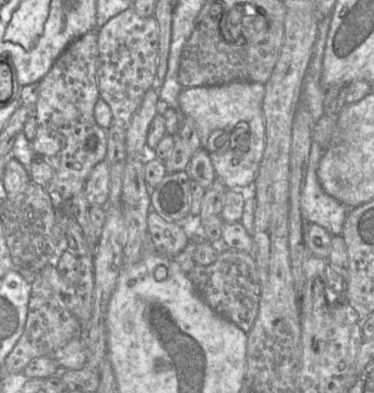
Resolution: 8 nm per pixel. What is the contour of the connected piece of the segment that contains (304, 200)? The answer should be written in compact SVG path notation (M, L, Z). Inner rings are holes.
M313 140L305 185L300 198L301 212L306 221L323 227L332 236L341 235L349 208L327 194L322 188L317 176L322 154L323 149Z

